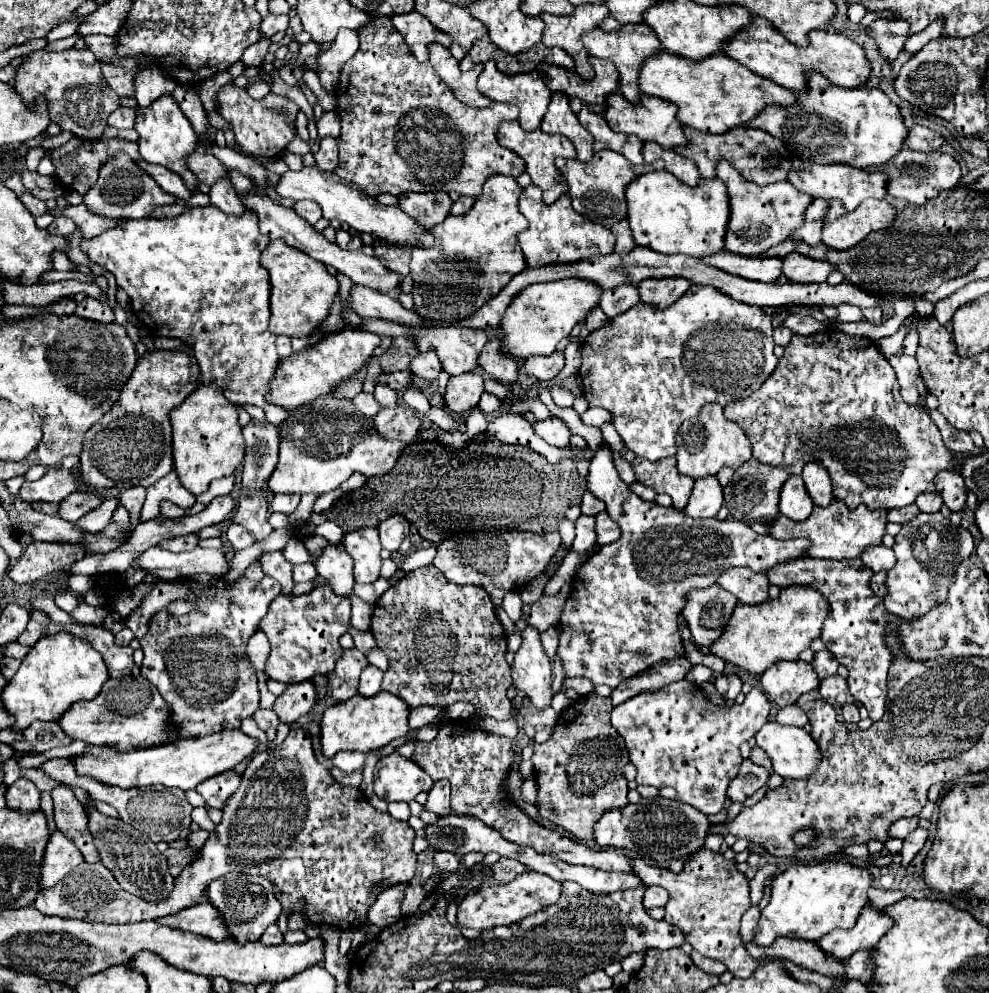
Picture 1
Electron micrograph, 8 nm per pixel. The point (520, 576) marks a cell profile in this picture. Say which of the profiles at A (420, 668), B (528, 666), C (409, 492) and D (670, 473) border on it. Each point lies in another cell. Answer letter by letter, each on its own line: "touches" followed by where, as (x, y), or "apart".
A: touches (465, 584)
B: apart
C: touches (496, 530)
D: apart

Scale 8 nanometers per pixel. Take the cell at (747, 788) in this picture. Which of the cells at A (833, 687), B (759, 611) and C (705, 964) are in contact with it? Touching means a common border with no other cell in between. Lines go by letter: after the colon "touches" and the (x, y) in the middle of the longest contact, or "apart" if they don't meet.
A: apart
B: apart
C: apart

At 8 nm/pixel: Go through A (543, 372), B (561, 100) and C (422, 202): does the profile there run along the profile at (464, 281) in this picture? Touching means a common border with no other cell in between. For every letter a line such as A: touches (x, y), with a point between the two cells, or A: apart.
A: apart
B: apart
C: touches (439, 223)

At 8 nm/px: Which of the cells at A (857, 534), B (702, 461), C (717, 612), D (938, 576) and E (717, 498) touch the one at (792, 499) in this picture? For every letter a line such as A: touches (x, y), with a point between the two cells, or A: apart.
A: touches (797, 520)
B: apart
C: apart
D: apart
E: apart

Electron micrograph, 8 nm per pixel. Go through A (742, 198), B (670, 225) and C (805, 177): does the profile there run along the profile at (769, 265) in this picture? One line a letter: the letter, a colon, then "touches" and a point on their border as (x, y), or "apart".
A: touches (742, 254)
B: touches (714, 253)
C: apart

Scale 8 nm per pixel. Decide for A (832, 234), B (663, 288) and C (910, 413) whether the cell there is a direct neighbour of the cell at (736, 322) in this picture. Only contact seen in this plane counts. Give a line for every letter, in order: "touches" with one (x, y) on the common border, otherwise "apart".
A: apart
B: touches (670, 305)
C: touches (754, 391)

